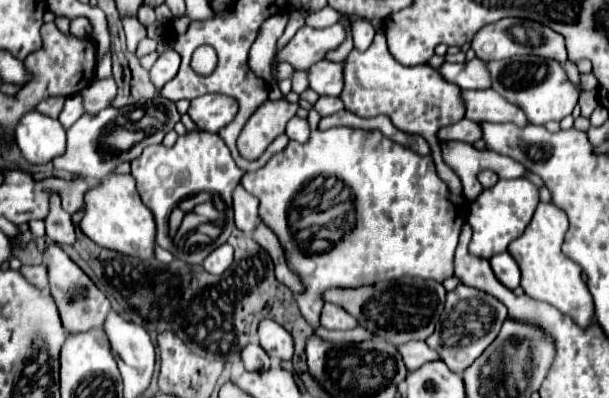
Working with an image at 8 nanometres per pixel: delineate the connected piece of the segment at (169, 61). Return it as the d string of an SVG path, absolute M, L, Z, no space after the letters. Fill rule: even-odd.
M166 50L166 54L160 54L160 60L156 60L154 66L150 68L152 84L158 86L160 90L166 82L170 82L178 74L178 68L180 68L180 54L174 50Z

